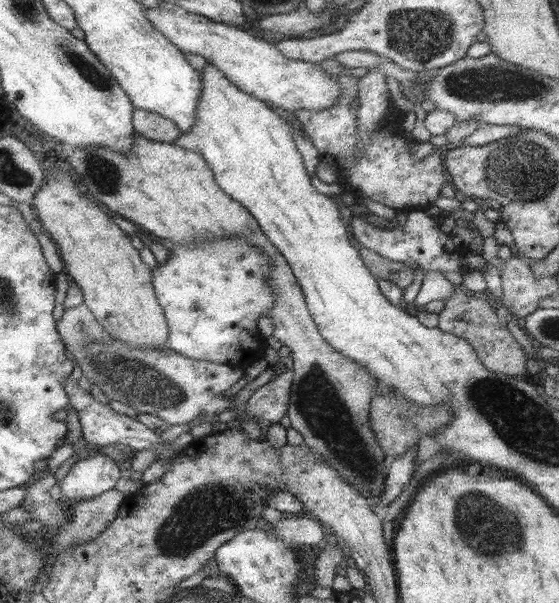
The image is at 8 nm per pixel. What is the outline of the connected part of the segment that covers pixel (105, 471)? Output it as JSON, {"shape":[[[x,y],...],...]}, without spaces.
{"shape":[[[97,454],[94,457],[82,458],[72,465],[59,487],[62,498],[81,502],[100,497],[115,489],[121,478],[121,465],[106,455]]]}

